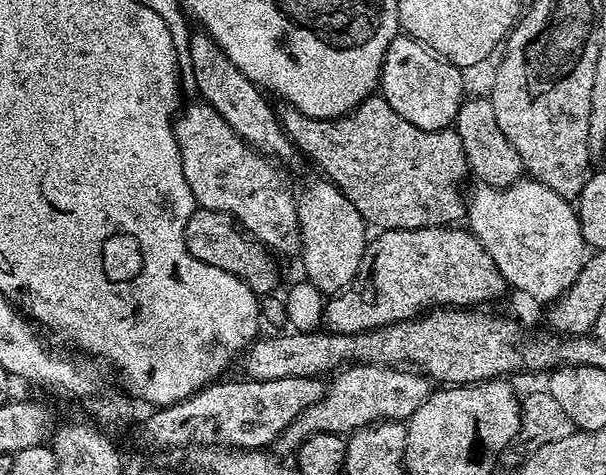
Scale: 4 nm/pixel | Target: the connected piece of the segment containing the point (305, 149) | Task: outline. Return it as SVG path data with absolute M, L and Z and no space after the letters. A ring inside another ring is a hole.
M379 93L369 95L356 111L350 111L340 119L316 119L288 105L282 108L277 111L277 119L285 136L300 154L302 151L321 170L319 172L325 179L346 195L366 224L375 225L381 231L414 231L424 227L448 227L466 218L467 199L464 194L461 196L461 182L465 175L467 179L470 170L457 130L419 129L411 125L411 121L403 121L403 117L399 117Z

